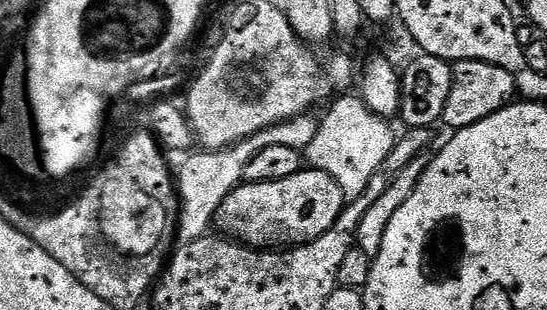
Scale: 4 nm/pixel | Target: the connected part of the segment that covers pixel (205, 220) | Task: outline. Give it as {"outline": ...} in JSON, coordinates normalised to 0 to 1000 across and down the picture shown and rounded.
{"outline":[[[561,365],[545,371],[537,384],[523,384],[516,397],[497,403],[490,419],[479,423],[472,435],[464,435],[459,448],[444,448],[442,458],[428,465],[426,474],[415,474],[410,487],[380,487],[364,484],[364,500],[347,494],[338,503],[340,513],[333,526],[333,542],[322,552],[322,616],[329,632],[329,716],[322,748],[322,771],[327,787],[349,784],[353,771],[371,768],[378,755],[377,745],[393,716],[402,661],[410,648],[410,635],[417,635],[417,623],[424,623],[428,606],[444,587],[450,539],[461,519],[461,506],[468,506],[468,494],[475,494],[486,474],[497,468],[527,468],[527,481],[541,481],[558,490],[570,468],[570,442],[578,442],[581,426],[583,387],[572,384],[572,368]]]}

